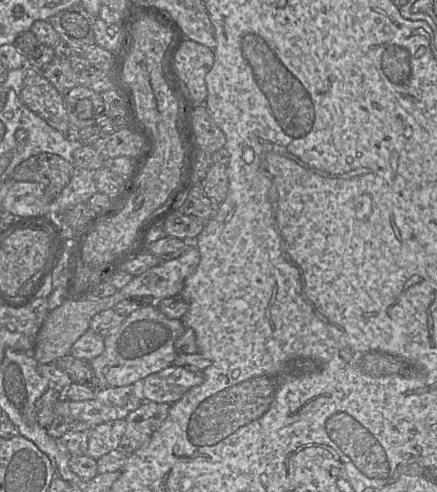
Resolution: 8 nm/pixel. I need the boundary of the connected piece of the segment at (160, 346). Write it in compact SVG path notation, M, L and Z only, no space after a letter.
M155 303L130 313L118 328L105 336L102 354L90 361L99 388L132 385L169 367L177 356L175 341L184 330L181 319L168 318Z

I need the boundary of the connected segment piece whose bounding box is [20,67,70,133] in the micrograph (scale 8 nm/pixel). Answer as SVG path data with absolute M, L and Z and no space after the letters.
M27 67L20 99L32 112L54 129L65 133L70 127L65 96L44 77L41 71Z

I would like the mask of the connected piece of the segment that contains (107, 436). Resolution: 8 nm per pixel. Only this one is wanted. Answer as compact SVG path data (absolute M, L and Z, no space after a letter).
M125 419L111 420L94 426L88 438L86 455L97 461L103 455L117 449L125 428Z

